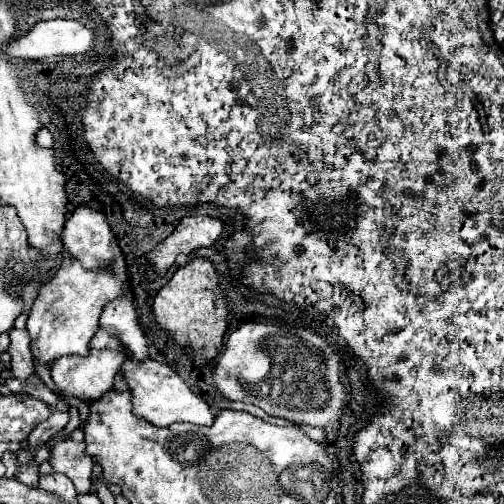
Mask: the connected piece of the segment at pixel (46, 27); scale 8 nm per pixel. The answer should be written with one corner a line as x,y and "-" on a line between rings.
51,19
37,23
27,35
11,41
5,47
5,53
21,59
43,59
53,55
85,53
91,45
93,31
83,27
79,21

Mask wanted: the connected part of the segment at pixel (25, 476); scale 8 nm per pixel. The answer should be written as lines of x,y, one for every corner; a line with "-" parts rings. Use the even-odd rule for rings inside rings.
29,461
27,465
23,465
17,473
15,473
15,479
21,481
23,485
29,485
29,487
37,487
37,479
39,479
39,465
35,461

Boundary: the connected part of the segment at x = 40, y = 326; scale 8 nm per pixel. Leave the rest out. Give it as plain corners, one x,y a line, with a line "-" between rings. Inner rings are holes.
71,259
61,265
57,273
39,289
39,297
35,299
29,315
27,315
27,333
31,337
29,349
33,357
41,365
51,365
59,357
79,355
85,357
89,351
89,341
99,329
99,315
107,301
123,295
125,285
117,277
113,269
87,271
79,265
79,261

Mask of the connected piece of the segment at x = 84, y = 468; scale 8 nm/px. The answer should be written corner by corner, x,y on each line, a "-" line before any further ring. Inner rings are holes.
73,439
57,443
51,451
49,463
55,471
67,475
73,481
79,495
89,493
93,459
85,453
85,443
75,443

